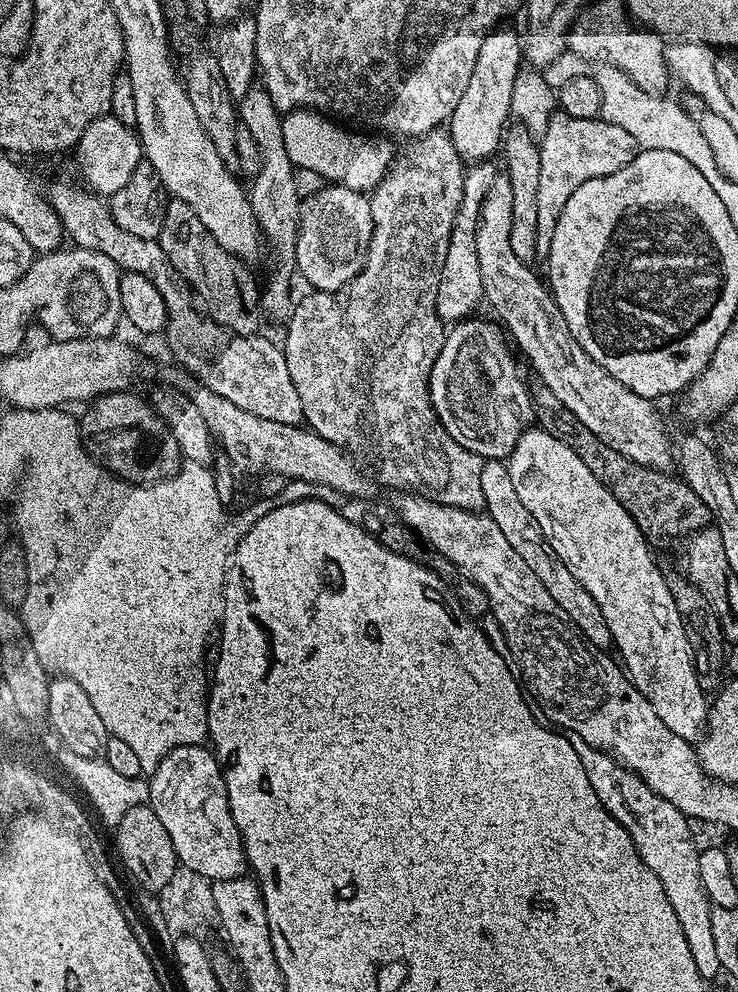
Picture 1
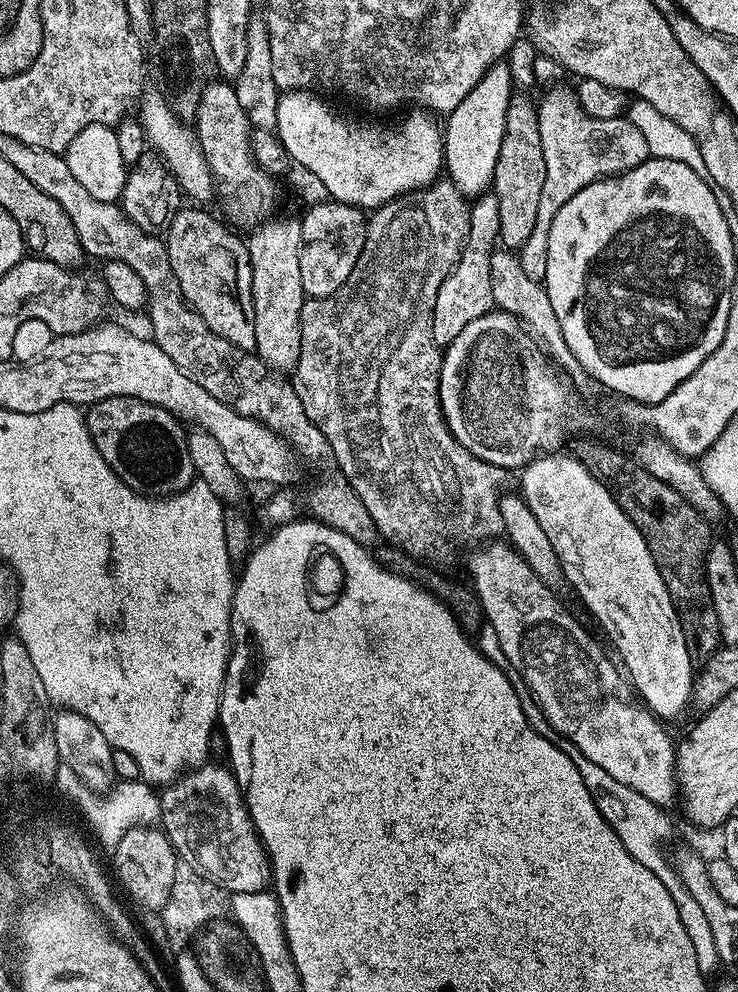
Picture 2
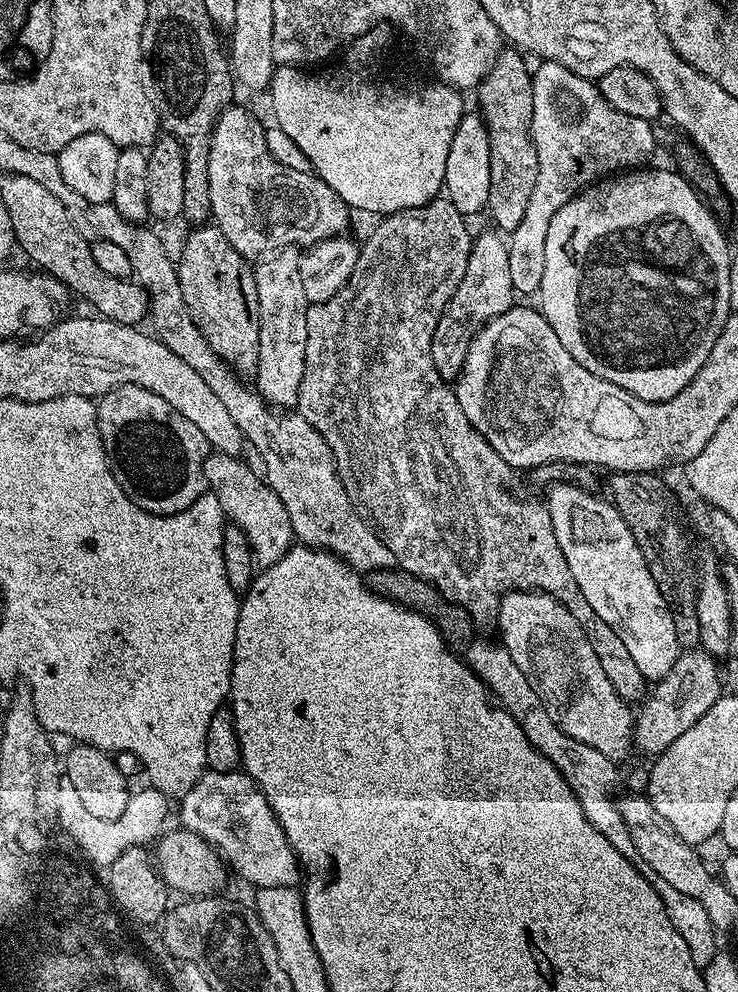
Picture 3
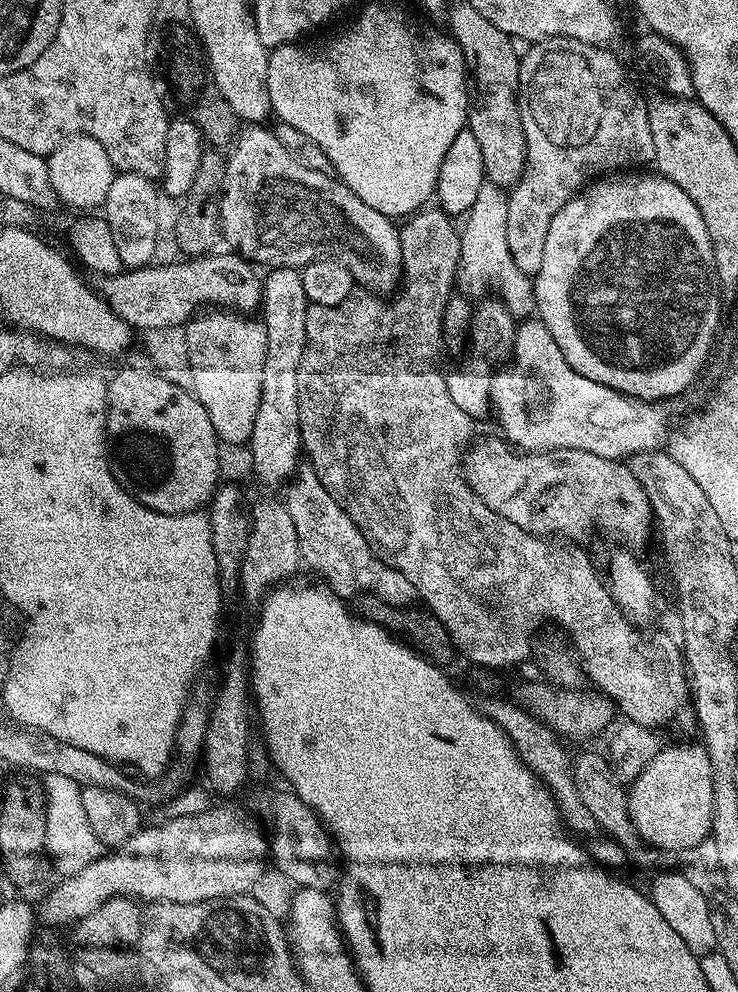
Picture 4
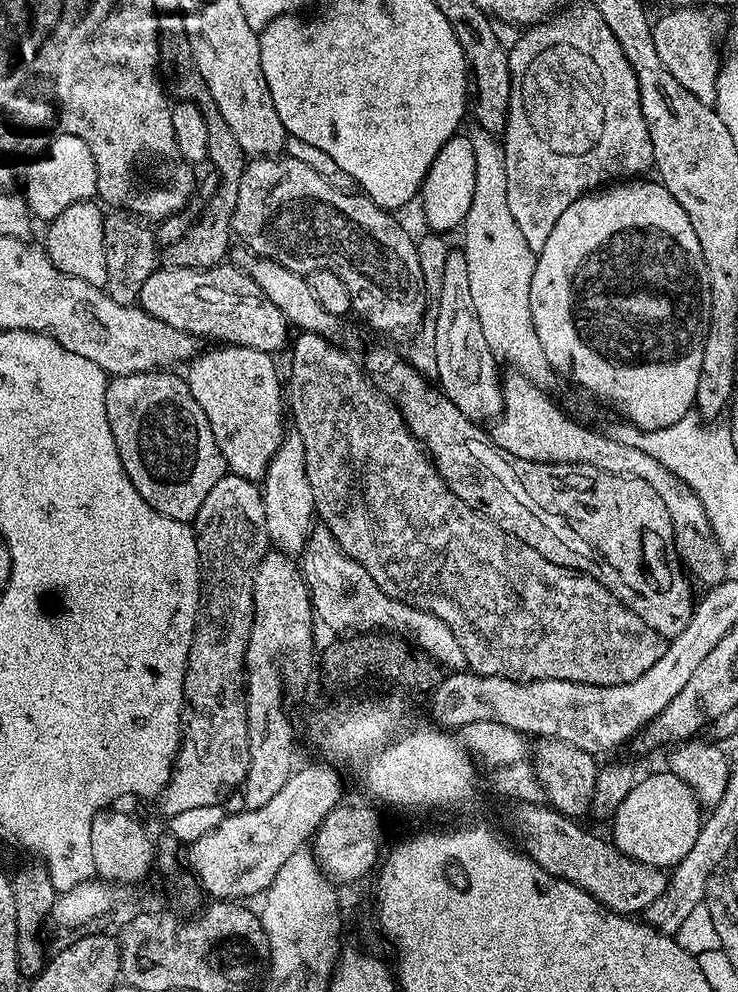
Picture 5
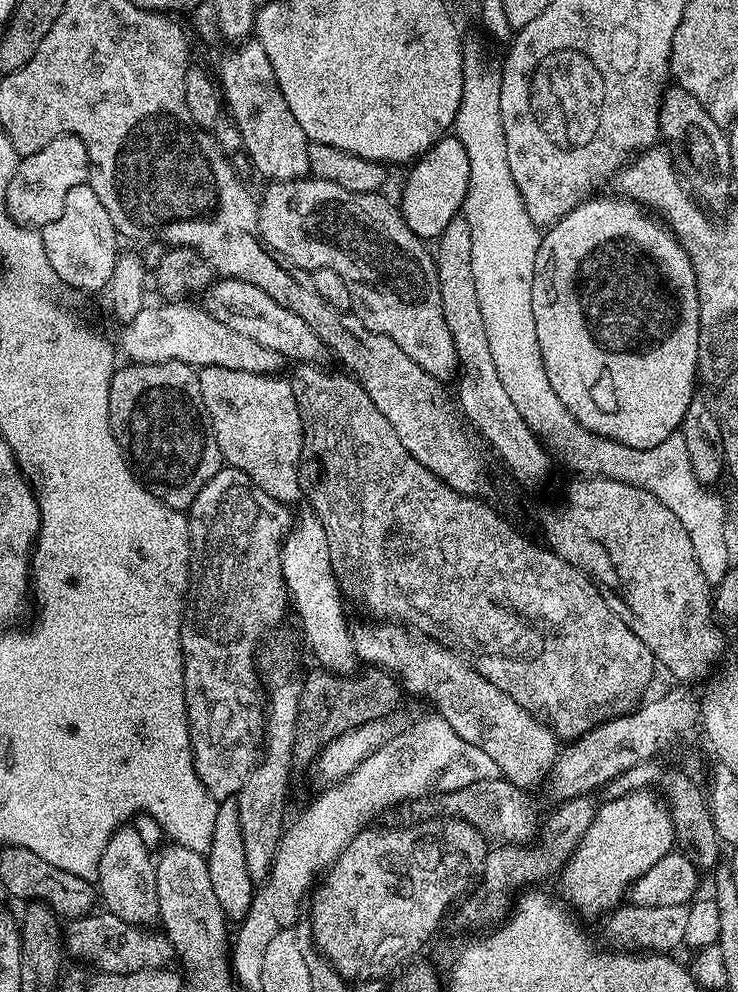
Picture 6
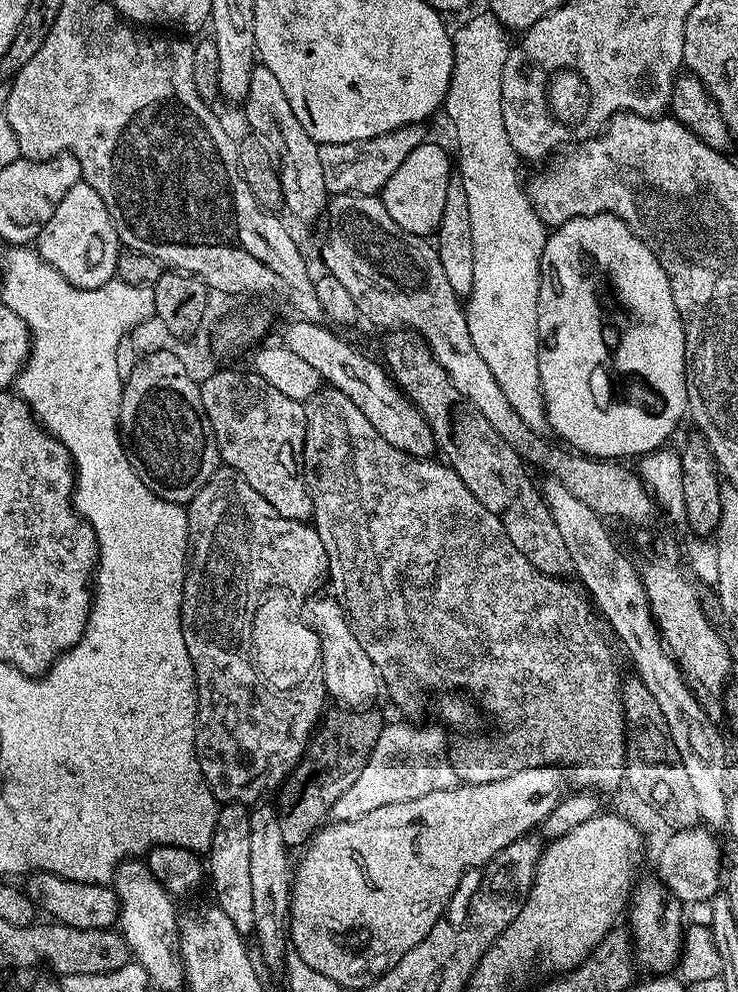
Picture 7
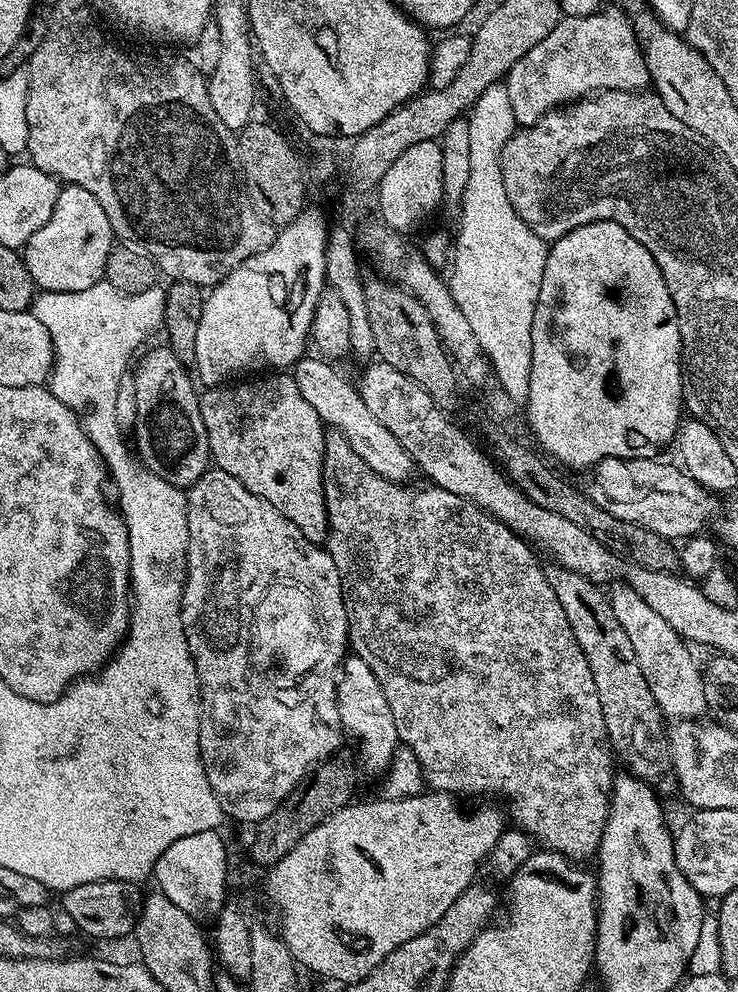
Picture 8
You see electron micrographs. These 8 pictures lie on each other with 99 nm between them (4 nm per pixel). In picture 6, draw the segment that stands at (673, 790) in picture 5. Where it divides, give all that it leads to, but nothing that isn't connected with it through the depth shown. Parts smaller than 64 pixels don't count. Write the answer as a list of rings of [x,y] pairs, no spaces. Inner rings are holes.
[[[648,790],[632,792],[625,797],[605,799],[604,805],[597,807],[594,822],[590,822],[572,857],[558,873],[559,895],[573,913],[581,912],[584,916],[611,913],[625,899],[632,881],[646,874],[658,858],[673,851],[677,838],[672,816],[665,801],[655,800],[651,794]]]

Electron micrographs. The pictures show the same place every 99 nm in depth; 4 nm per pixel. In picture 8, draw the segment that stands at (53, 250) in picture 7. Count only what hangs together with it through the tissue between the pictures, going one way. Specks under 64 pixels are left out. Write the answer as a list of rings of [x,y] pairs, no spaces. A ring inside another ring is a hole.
[[[64,184],[58,194],[58,202],[54,202],[54,214],[50,214],[46,226],[34,230],[30,238],[24,244],[22,255],[24,265],[29,271],[37,289],[46,292],[77,292],[78,290],[90,290],[90,286],[101,283],[105,279],[104,271],[107,266],[108,255],[114,247],[114,237],[110,218],[106,218],[106,210],[102,210],[102,202],[77,184]]]

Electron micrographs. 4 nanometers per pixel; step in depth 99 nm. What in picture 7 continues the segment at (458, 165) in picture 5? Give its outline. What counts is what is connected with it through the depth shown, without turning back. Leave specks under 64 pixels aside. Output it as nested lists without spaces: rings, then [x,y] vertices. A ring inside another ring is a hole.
[[[425,142],[406,155],[402,166],[390,175],[379,198],[386,206],[390,218],[410,234],[431,237],[442,221],[442,210],[445,209],[446,188],[454,175],[454,160],[440,144]]]

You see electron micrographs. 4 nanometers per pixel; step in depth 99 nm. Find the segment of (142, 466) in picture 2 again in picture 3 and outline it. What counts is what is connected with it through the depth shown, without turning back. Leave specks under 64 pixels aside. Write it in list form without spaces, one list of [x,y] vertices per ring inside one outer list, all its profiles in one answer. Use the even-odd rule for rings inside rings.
[[[133,384],[112,388],[99,397],[96,404],[96,425],[108,465],[114,474],[114,482],[118,482],[126,498],[130,498],[130,502],[142,510],[153,512],[155,516],[173,516],[184,512],[199,496],[204,495],[204,463],[210,454],[210,445],[202,430],[198,430],[190,418],[182,418],[182,414],[178,414],[178,410],[174,410],[166,398],[158,398],[158,394]]]

